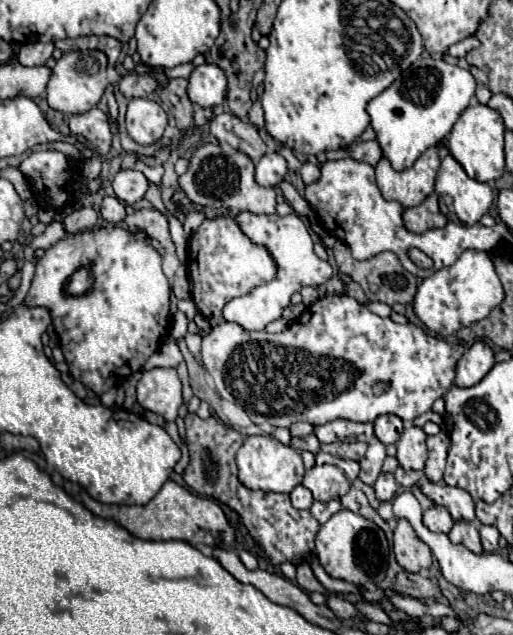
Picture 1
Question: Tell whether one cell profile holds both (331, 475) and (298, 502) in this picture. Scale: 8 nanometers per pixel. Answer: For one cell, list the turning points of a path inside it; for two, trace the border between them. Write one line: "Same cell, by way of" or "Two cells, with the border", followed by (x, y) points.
Two cells, with the border (302, 484), (303, 486), (305, 486), (305, 488), (308, 488), (312, 492), (314, 501)

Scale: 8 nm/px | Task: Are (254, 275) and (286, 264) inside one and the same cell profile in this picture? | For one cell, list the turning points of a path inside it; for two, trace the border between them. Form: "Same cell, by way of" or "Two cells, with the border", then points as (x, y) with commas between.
Two cells, with the border (238, 298), (239, 296), (249, 294), (257, 286), (262, 286), (275, 279), (277, 263), (267, 250), (267, 247), (260, 245)

